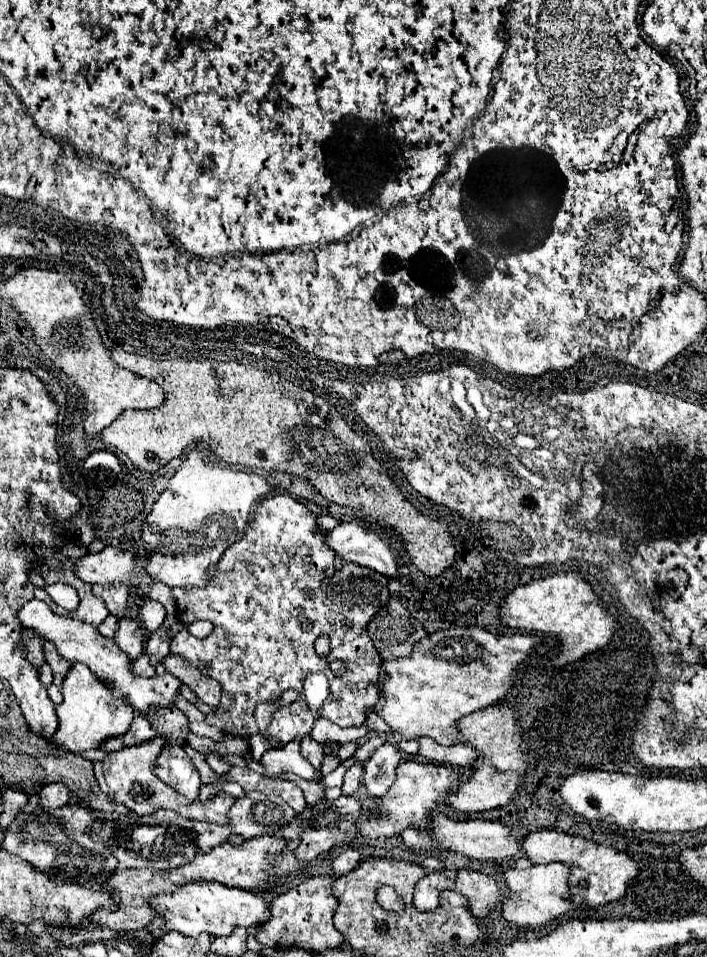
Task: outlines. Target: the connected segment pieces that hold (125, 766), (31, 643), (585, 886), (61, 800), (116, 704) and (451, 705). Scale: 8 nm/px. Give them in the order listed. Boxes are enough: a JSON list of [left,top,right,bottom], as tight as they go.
[[94,737,234,825],[22,629,44,667],[522,831,638,907],[38,783,70,809],[54,663,134,753],[372,627,538,745]]

